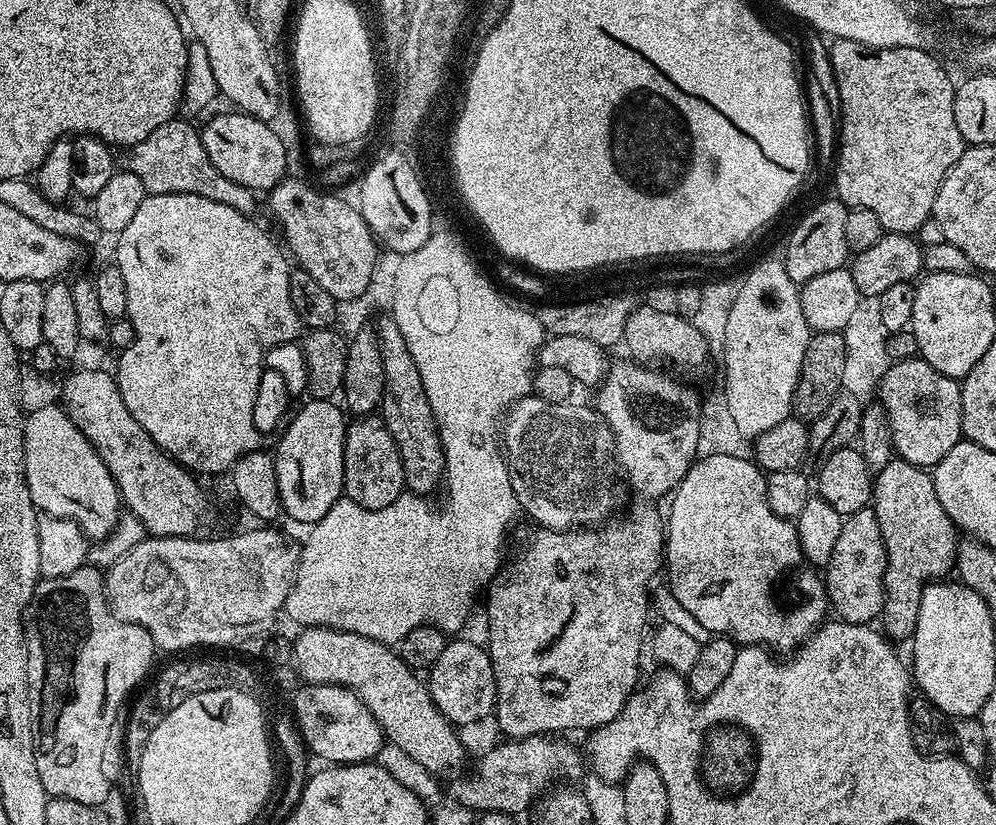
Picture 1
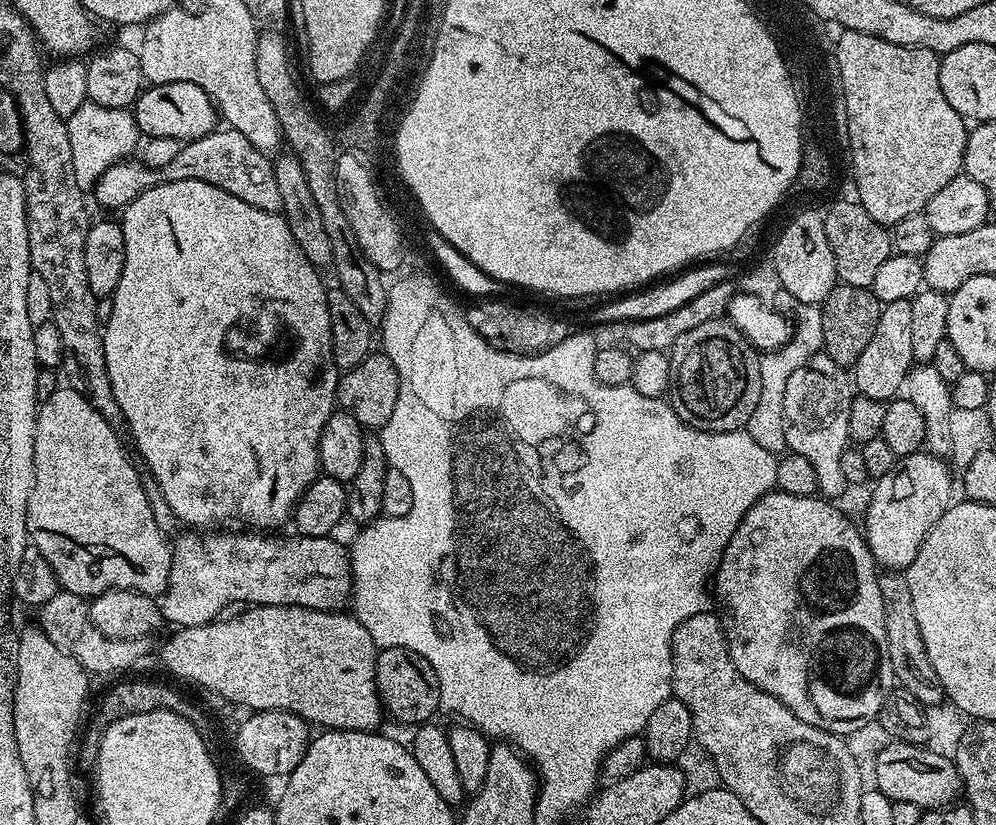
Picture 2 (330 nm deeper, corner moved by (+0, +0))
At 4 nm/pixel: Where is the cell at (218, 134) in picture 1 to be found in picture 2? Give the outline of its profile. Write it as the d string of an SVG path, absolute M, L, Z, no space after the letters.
M168 81L145 87L135 102L134 115L138 130L145 137L178 138L181 142L187 142L202 138L218 127L218 113L212 99L194 82Z

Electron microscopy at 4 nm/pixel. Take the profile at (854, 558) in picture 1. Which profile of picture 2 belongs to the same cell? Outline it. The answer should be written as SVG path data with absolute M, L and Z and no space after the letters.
M921 450L897 459L896 465L886 474L875 477L871 485L872 497L868 500L868 513L864 516L862 531L868 548L881 569L903 573L918 558L918 550L930 534L934 522L953 503L952 472L943 459Z

